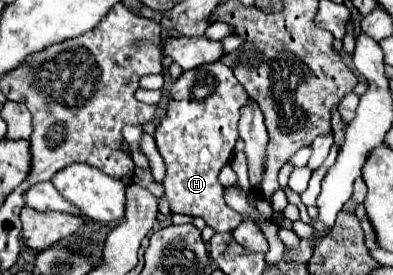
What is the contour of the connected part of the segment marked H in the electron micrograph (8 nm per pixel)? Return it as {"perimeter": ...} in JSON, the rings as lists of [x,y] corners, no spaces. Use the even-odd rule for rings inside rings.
{"perimeter":[[[220,61],[184,71],[172,83],[172,87],[168,91],[166,115],[156,125],[156,135],[154,135],[158,153],[162,155],[162,159],[166,163],[166,175],[164,175],[162,183],[164,183],[164,189],[166,189],[166,199],[168,199],[168,205],[170,205],[170,213],[202,217],[206,221],[206,225],[212,227],[216,233],[234,231],[240,225],[242,217],[224,203],[224,197],[222,197],[224,187],[218,181],[218,173],[230,161],[230,155],[234,151],[234,143],[238,139],[240,109],[246,103],[252,103],[250,95],[246,93],[246,89],[242,89],[242,85],[234,77],[234,73]],[[196,91],[202,91],[204,95],[198,97]]]}

